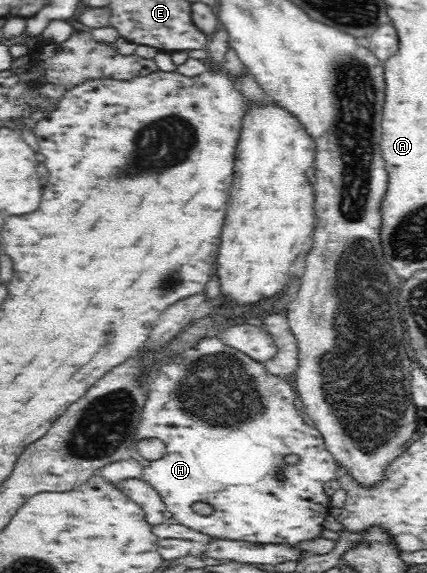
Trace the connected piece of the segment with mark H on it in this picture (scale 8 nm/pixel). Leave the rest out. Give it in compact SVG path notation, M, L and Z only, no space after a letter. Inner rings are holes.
M202 337L202 339L198 339L198 343L194 343L194 347L188 347L184 351L175 352L174 355L171 355L167 361L164 361L164 363L155 369L154 377L146 385L146 401L144 401L142 407L142 417L140 417L138 429L134 432L134 439L136 441L154 437L154 439L160 439L160 441L166 443L166 455L162 459L150 461L139 455L135 456L142 464L142 480L154 488L155 493L162 499L162 504L166 512L171 515L172 519L176 519L179 525L194 531L196 534L208 535L211 539L292 546L302 541L322 538L322 531L324 531L322 523L329 516L329 510L332 508L330 497L324 492L324 484L327 481L337 479L337 470L339 467L335 465L334 458L330 457L330 453L327 453L326 449L323 449L322 437L319 437L318 430L314 429L312 425L308 425L304 421L304 418L300 416L300 412L294 404L297 398L294 389L289 384L286 385L283 398L278 399L270 391L270 385L272 385L272 379L270 377L272 377L272 374L264 369L264 365L258 360L252 359L249 355L226 345L220 338ZM292 454L300 457L300 461L296 465L290 465L290 463L284 461L286 455ZM199 501L212 505L214 515L198 515L198 513L194 513L192 505Z

